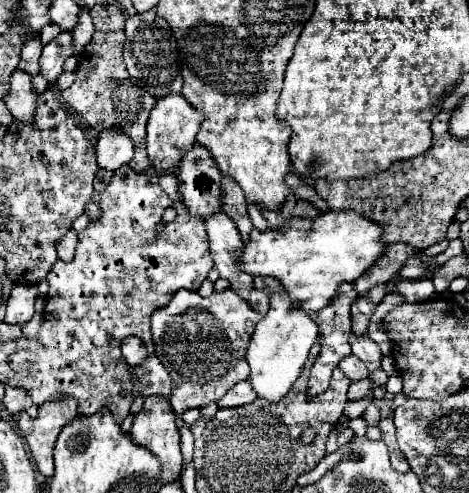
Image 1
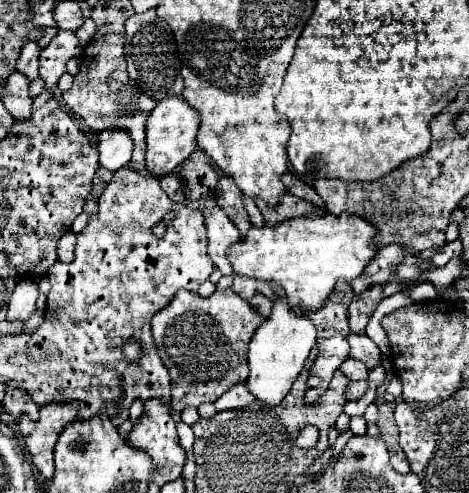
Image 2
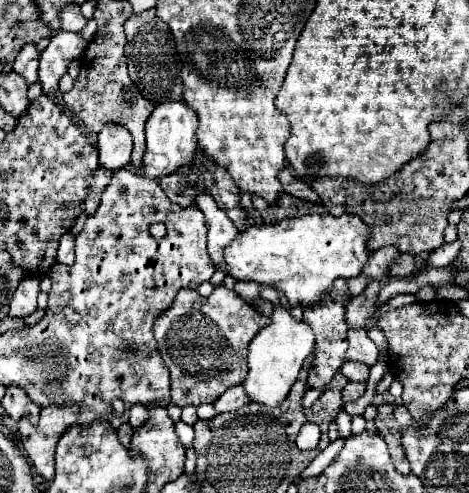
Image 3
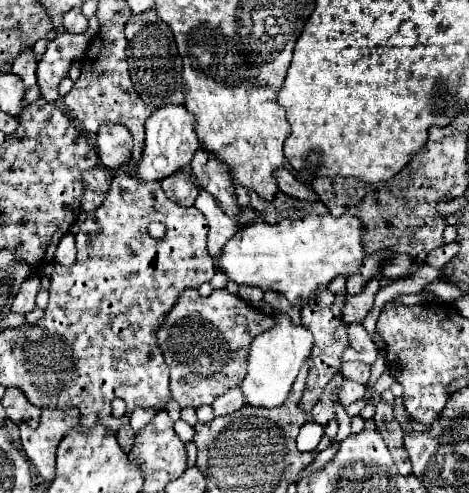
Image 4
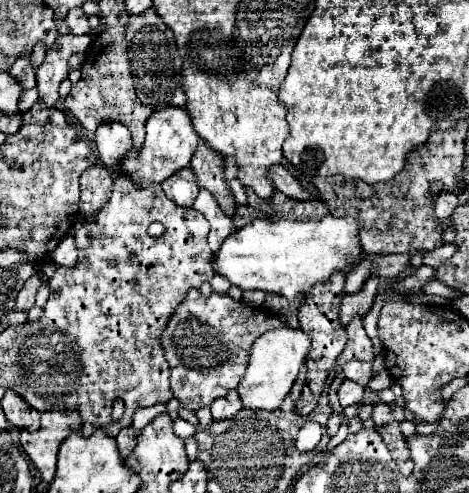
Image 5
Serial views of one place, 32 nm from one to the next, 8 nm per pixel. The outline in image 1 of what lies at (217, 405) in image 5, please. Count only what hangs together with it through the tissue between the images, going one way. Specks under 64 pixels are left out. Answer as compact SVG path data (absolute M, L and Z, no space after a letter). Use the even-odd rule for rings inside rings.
M238 382L234 384L216 404L218 408L234 408L234 406L244 406L256 400L256 394L252 394L252 388L248 388L248 382Z

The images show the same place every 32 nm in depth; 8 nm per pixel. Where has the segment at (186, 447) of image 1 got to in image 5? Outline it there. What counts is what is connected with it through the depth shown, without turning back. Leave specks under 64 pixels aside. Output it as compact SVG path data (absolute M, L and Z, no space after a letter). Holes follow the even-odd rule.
M176 418L176 420L174 420L174 432L176 432L182 440L186 440L186 438L194 436L196 428L194 428L190 422L186 422L184 418Z

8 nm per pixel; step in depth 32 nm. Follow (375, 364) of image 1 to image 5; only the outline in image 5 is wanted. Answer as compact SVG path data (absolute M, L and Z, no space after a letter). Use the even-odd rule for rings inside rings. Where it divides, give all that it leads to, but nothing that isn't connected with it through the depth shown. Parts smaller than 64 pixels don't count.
M354 316L350 320L350 324L346 326L346 332L348 332L348 344L342 352L342 356L338 356L336 360L336 366L334 370L330 370L330 376L326 380L326 386L332 384L332 380L336 378L338 374L338 368L348 362L348 360L362 360L362 362L372 362L374 360L374 352L372 352L372 342L362 326L362 318L360 316Z

